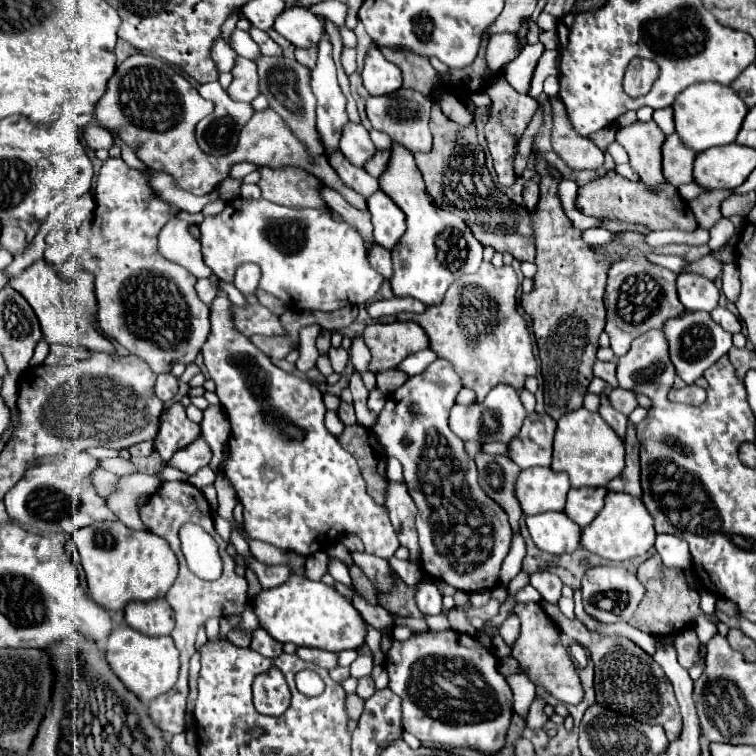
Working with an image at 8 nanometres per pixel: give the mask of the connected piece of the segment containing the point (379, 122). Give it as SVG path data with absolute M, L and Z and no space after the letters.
M399 88L393 94L379 96L379 98L367 98L367 116L371 120L371 126L379 132L385 132L391 136L393 142L405 146L409 152L429 152L431 150L431 132L429 132L429 114L431 114L433 102L425 98L421 92L411 88Z

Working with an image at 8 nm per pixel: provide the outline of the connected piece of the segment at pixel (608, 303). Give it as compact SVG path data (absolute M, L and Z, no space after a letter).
M631 258L611 266L605 290L605 308L607 334L611 338L611 350L617 358L629 352L635 338L643 336L649 330L663 328L665 320L685 312L685 306L677 296L677 274L651 264L647 258Z

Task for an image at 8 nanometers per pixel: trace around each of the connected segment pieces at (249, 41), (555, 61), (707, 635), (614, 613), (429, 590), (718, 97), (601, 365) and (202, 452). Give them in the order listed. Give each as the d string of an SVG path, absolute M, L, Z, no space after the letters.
M235 30L233 34L231 34L231 48L239 54L239 56L245 56L245 58L249 58L249 60L253 60L253 58L257 58L259 56L259 48L255 46L255 42L253 42L253 38L249 36L249 32L243 30Z
M545 50L537 68L535 68L535 74L533 74L533 80L531 80L531 90L529 90L529 96L537 98L541 92L543 92L543 80L547 76L557 76L559 74L559 50Z
M697 618L697 620L695 620L695 632L697 632L699 640L701 640L703 644L707 644L707 642L717 634L717 628L715 628L713 622L709 622L709 620L705 620L705 618Z
M595 566L589 568L581 580L581 598L583 608L589 616L601 622L627 622L633 612L637 610L643 598L643 584L637 580L635 574L627 572L621 566Z
M433 580L421 582L415 592L415 602L423 614L441 614L441 592Z
M701 82L685 88L673 102L673 118L675 118L675 132L679 134L681 142L691 148L693 152L703 152L713 146L731 144L743 124L747 114L747 106L743 100L729 88L713 82Z
M597 360L595 366L593 366L593 372L595 372L595 376L599 376L599 378L603 378L607 382L607 392L613 390L613 388L617 388L615 364L613 362L601 362L601 360Z
M199 436L193 444L179 450L167 464L175 466L175 468L179 468L179 470L183 470L187 474L195 474L203 466L209 466L211 458L213 458L213 452L211 452L209 444Z

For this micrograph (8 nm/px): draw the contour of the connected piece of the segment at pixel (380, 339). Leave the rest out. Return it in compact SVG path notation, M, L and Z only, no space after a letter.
M393 322L393 324L371 324L363 330L363 340L371 350L371 372L393 370L405 360L409 354L425 350L429 346L429 338L419 324L407 322Z

